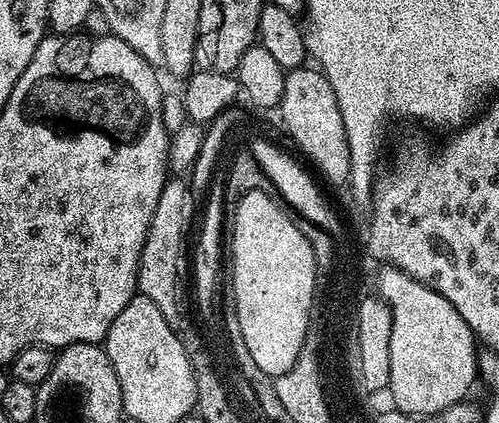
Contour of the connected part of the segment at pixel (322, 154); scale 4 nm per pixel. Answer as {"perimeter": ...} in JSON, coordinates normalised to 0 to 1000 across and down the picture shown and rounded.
{"perimeter":[[[619,163],[573,173],[559,253],[563,288],[573,312],[587,324],[589,340],[619,371],[617,390],[637,414],[643,409],[659,430],[691,435],[703,407],[703,359],[695,350],[695,317],[687,303],[687,274],[679,267],[679,236],[671,236],[671,217],[641,163]]]}

